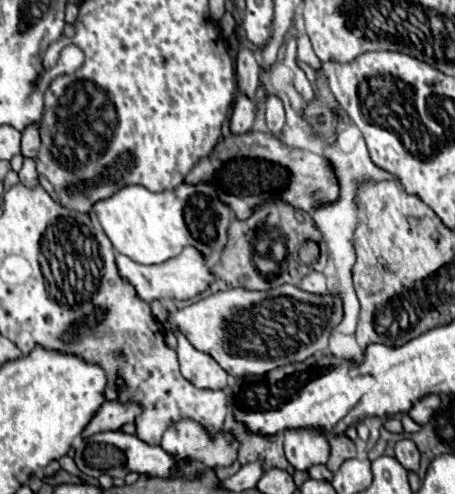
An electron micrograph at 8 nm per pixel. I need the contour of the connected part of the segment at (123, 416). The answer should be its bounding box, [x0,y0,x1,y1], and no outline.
[82,402,140,438]

